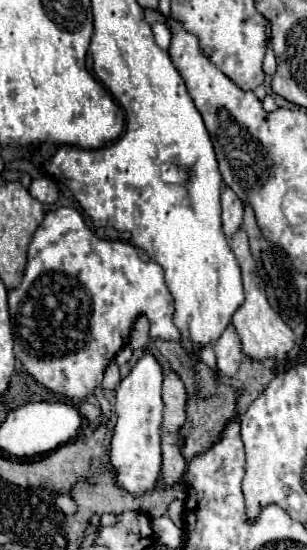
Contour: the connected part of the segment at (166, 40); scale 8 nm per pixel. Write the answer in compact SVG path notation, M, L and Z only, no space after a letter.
M154 23L152 25L152 31L154 33L154 37L156 37L156 43L166 51L166 49L170 47L170 37L172 37L170 29L168 29L166 25L156 25L156 23Z

